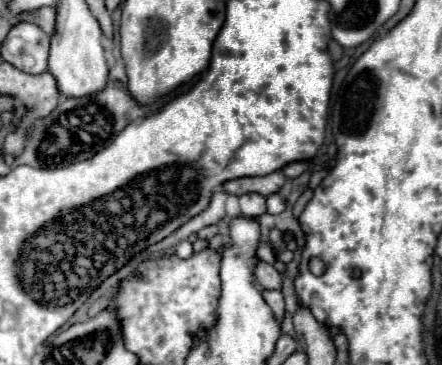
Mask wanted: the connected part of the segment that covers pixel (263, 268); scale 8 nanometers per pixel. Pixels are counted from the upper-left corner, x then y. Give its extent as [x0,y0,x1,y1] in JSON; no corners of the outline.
[255,262,281,290]

